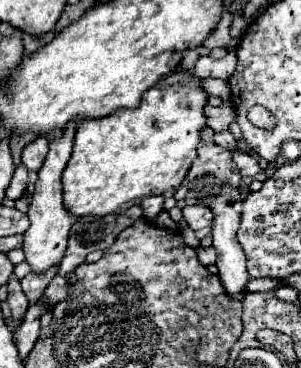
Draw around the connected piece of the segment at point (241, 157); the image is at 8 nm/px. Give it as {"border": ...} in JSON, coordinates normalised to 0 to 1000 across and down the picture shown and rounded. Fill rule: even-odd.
{"border":[[[777,410],[777,443],[804,481],[844,481],[850,470],[870,465],[870,454],[850,443],[850,432],[811,410]]]}

